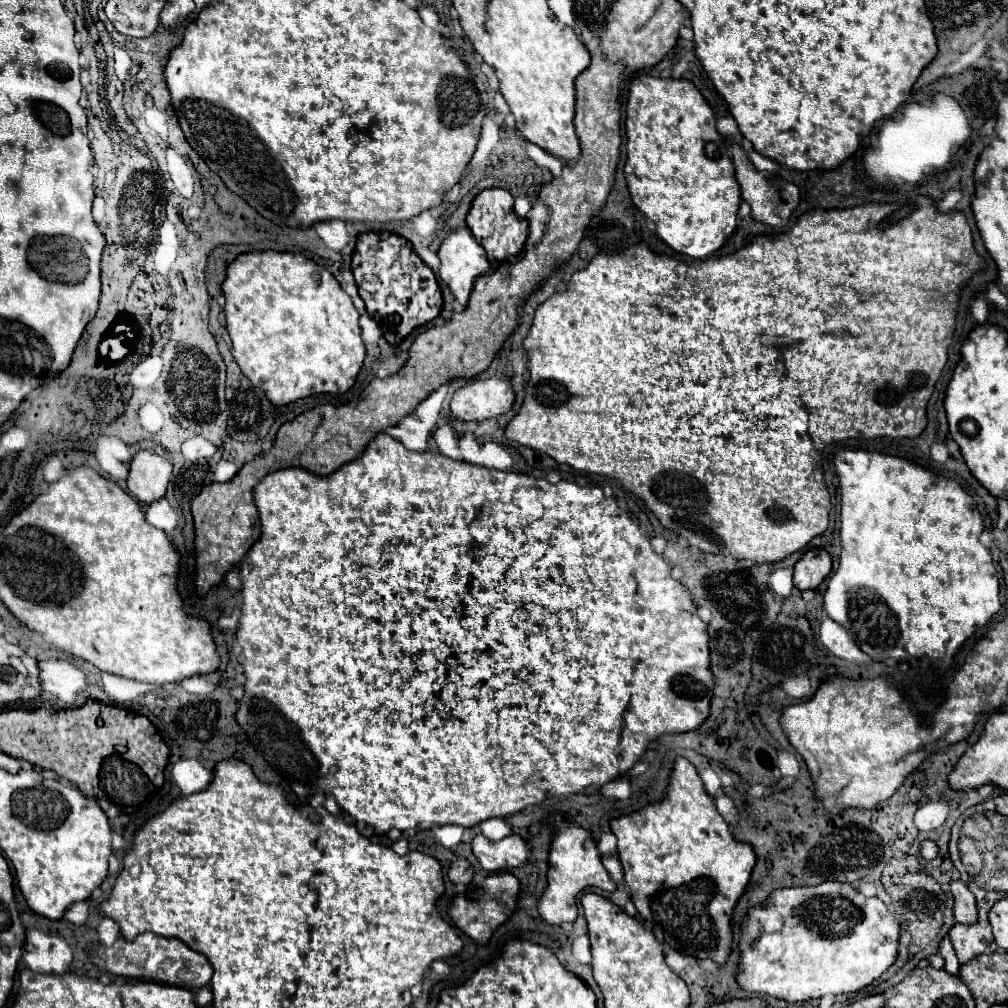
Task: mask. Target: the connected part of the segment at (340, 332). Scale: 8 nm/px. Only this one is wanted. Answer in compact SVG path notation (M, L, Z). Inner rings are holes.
M274 250L246 252L228 264L222 292L226 298L224 314L232 340L232 356L244 376L260 388L274 406L284 406L312 394L344 394L354 384L364 362L364 344L358 326L360 312L326 268L302 254Z

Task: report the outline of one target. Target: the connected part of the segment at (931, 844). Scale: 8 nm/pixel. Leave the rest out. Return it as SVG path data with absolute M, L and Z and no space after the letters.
M924 840L924 842L920 842L920 856L926 860L926 862L930 862L930 860L934 860L936 856L938 856L938 852L940 852L940 848L938 848L938 844L934 842L934 840Z

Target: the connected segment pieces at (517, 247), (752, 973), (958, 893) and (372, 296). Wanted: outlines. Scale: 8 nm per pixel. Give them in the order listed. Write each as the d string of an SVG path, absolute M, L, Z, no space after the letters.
M502 188L482 190L472 202L472 208L466 216L466 224L474 234L476 242L486 250L486 256L492 268L496 268L500 262L508 260L510 256L520 254L528 236L528 220L520 218L514 212L514 196Z
M830 882L806 888L780 888L740 922L740 962L736 982L748 994L802 1004L826 994L848 994L870 986L896 960L900 924L878 898L866 898L846 882Z
M952 880L950 882L950 892L954 896L954 918L956 918L956 922L974 924L976 922L976 900L974 900L974 894L960 880Z
M366 232L356 240L352 274L366 304L366 312L378 322L390 344L400 344L414 328L428 324L442 310L442 294L434 272L416 256L412 244L392 232Z

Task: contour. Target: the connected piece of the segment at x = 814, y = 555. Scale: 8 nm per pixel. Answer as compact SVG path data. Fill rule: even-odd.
M808 548L794 566L794 586L798 590L816 588L832 570L832 558L824 548Z

